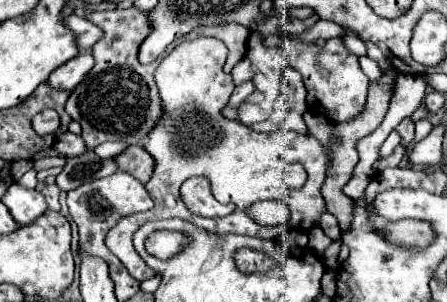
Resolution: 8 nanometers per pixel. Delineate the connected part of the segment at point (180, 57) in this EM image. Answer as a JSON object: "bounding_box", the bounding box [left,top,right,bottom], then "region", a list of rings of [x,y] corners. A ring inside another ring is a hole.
{"bounding_box":[106,38,330,280],"region":[[[196,38],[192,42],[178,44],[158,66],[156,70],[156,84],[160,88],[160,98],[164,100],[164,120],[154,128],[152,134],[148,134],[144,148],[154,156],[156,168],[146,184],[146,190],[150,192],[154,200],[154,208],[142,214],[128,216],[120,220],[106,236],[106,246],[112,254],[122,258],[122,264],[128,268],[128,272],[136,280],[152,278],[156,272],[140,260],[138,252],[134,250],[132,238],[134,232],[148,220],[168,220],[168,218],[180,218],[186,220],[210,234],[218,236],[258,236],[268,240],[278,240],[288,230],[312,230],[320,226],[320,216],[326,212],[326,202],[320,194],[320,188],[328,176],[330,168],[330,150],[318,142],[312,136],[304,136],[286,128],[274,130],[274,132],[254,132],[248,126],[226,120],[220,116],[222,108],[226,106],[234,82],[232,76],[226,74],[224,62],[228,56],[228,48],[224,42],[216,38]],[[196,138],[216,138],[208,146],[194,148]],[[278,162],[300,162],[304,170],[308,172],[308,180],[302,188],[296,190],[284,190],[278,184]],[[204,174],[210,178],[212,192],[218,200],[228,200],[236,204],[236,210],[226,218],[202,218],[196,214],[190,214],[186,204],[180,198],[180,186],[186,178]],[[272,198],[284,198],[290,207],[290,219],[287,224],[278,226],[260,226],[248,216],[248,208],[258,201],[272,200]]]}

